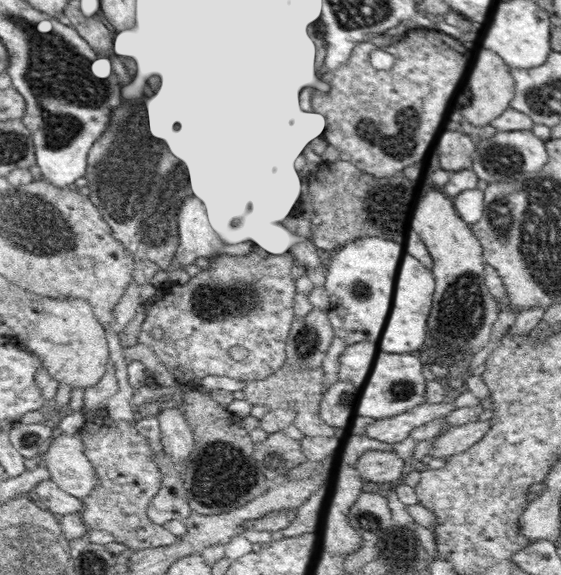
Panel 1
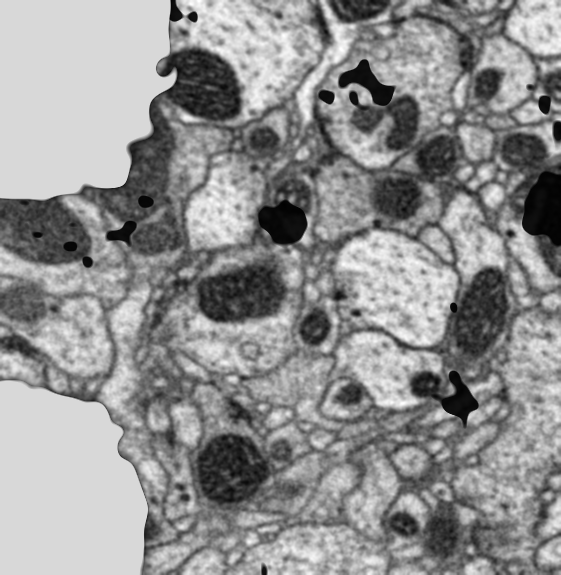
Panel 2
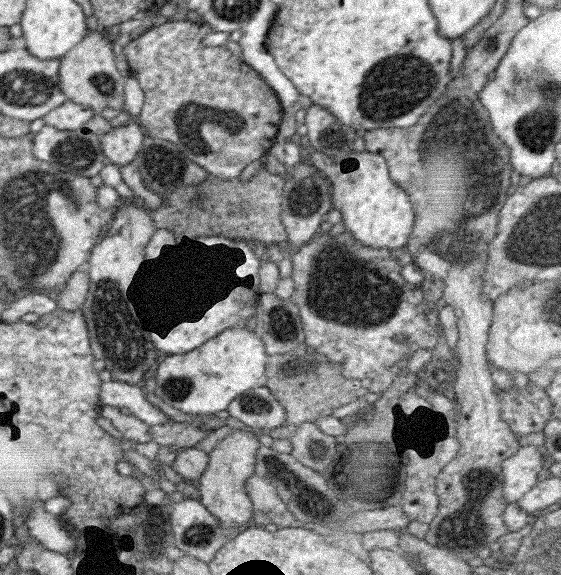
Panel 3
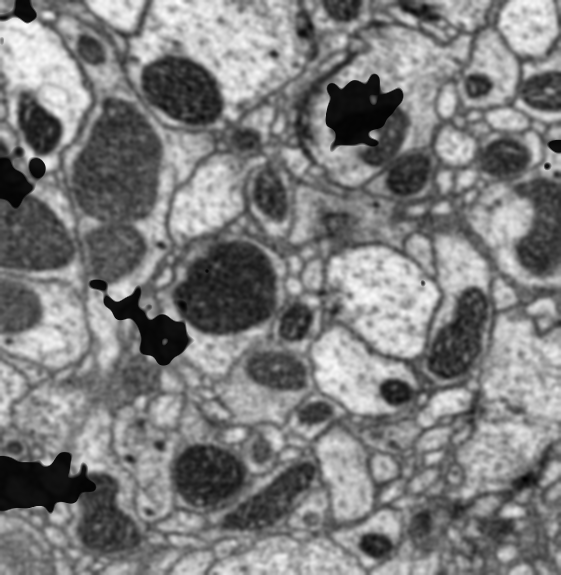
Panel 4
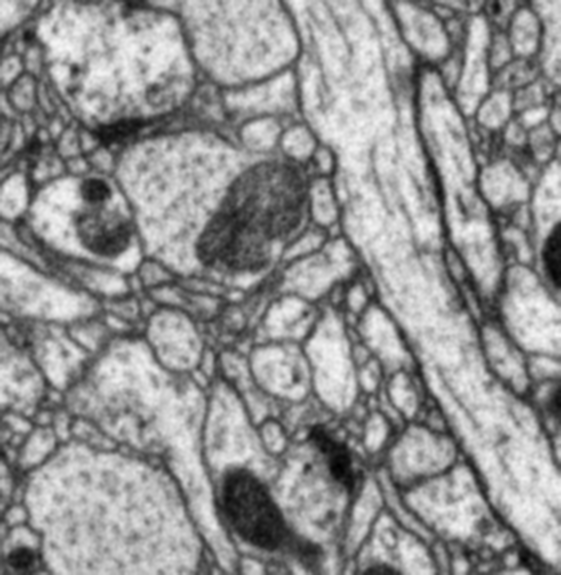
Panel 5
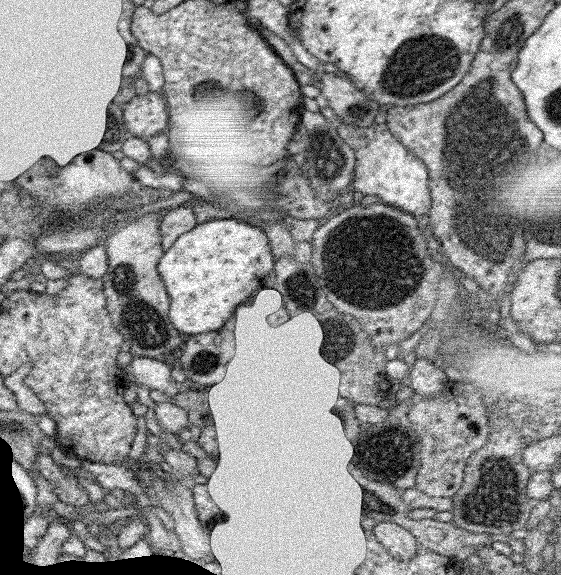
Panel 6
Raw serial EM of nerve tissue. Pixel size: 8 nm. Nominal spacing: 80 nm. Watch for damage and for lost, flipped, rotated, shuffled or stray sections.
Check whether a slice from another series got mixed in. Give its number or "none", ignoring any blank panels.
5

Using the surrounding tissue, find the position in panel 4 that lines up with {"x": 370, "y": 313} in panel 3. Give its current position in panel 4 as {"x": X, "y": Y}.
{"x": 204, "y": 317}

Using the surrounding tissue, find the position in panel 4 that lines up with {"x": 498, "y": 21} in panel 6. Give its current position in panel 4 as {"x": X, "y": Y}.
{"x": 107, "y": 43}

